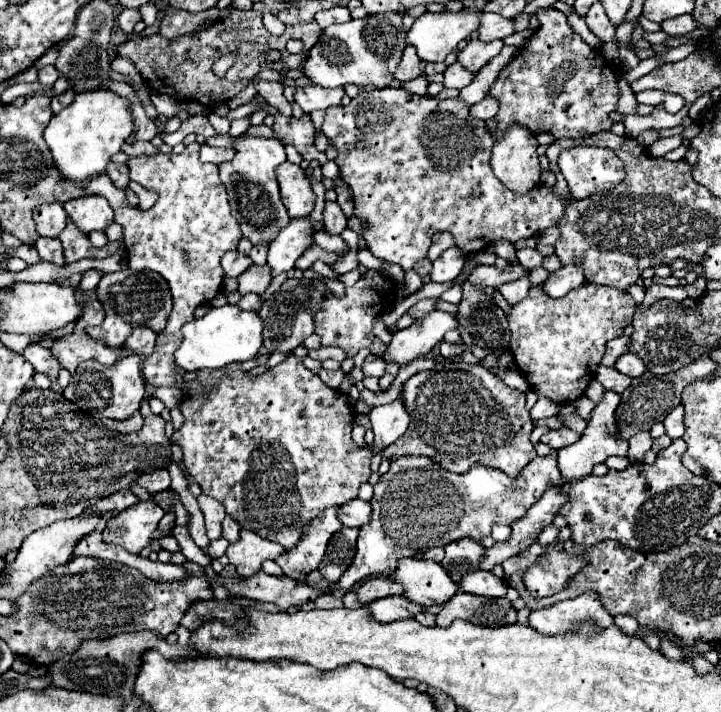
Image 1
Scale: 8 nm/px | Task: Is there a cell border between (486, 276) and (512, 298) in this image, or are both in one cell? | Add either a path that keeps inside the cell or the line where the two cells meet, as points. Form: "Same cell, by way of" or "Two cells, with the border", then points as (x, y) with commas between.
Two cells, with the border (498, 290), (501, 286), (504, 286), (506, 283), (518, 282), (518, 279), (523, 279), (526, 275), (529, 275)

